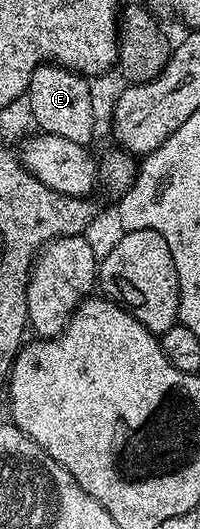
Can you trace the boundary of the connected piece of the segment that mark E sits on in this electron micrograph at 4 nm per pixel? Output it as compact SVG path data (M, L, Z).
M47 64L38 66L32 72L28 101L35 127L41 133L52 136L64 136L64 140L72 140L72 144L89 147L94 138L94 94L85 77L62 66Z

